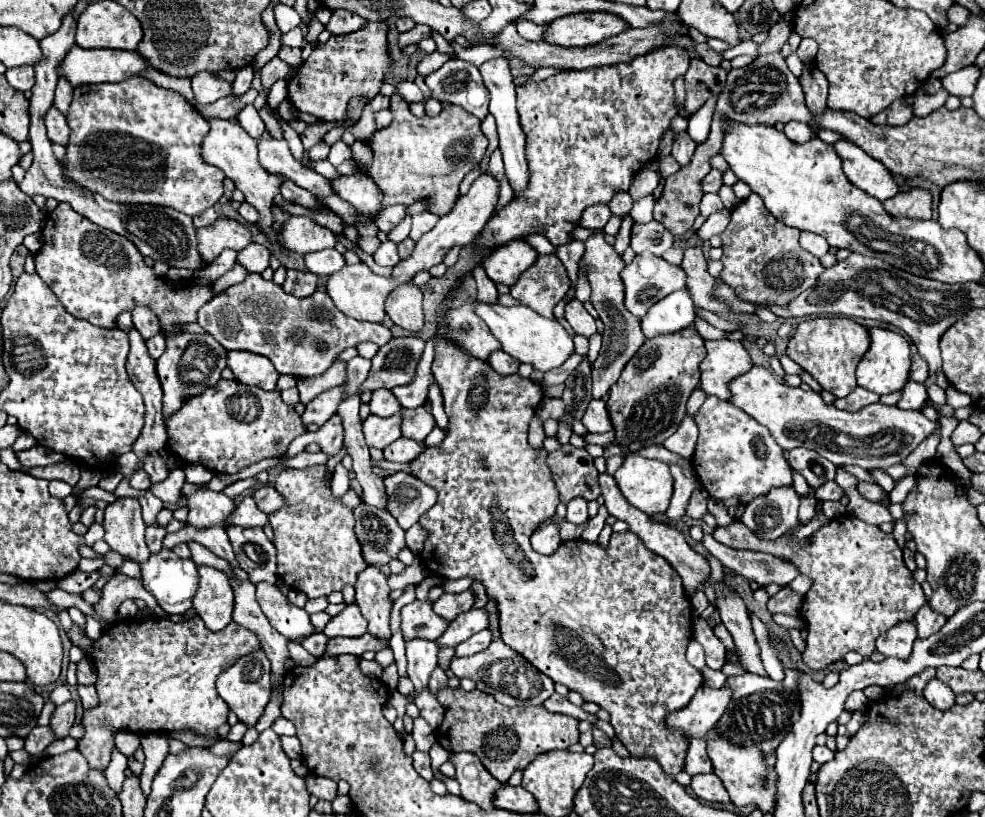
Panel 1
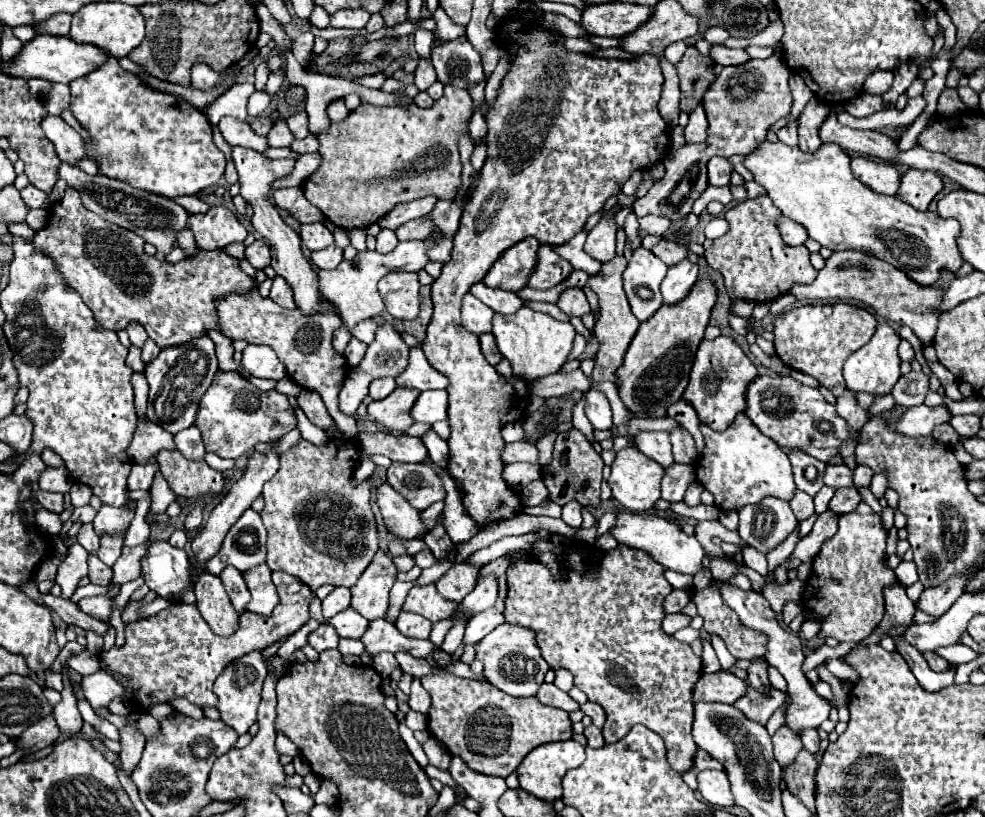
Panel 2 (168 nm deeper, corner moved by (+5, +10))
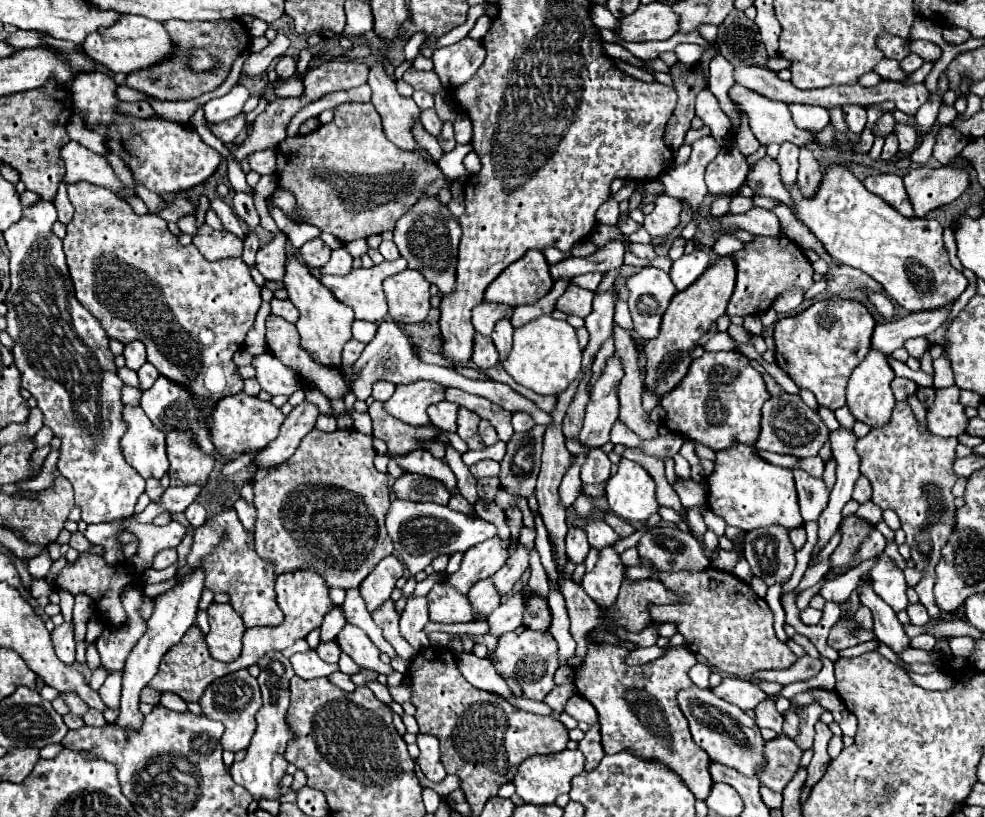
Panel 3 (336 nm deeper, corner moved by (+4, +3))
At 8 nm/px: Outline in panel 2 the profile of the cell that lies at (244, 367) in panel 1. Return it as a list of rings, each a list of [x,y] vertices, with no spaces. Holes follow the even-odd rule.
[[[249,344],[243,350],[243,370],[249,372],[255,378],[269,378],[269,380],[281,380],[287,376],[281,360],[275,356],[273,348]]]

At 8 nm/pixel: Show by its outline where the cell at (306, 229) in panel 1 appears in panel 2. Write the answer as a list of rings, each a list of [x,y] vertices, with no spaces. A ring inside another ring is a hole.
[[[321,222],[303,224],[301,226],[301,242],[303,242],[305,248],[315,252],[315,250],[323,250],[323,248],[331,246],[333,244],[333,234]]]

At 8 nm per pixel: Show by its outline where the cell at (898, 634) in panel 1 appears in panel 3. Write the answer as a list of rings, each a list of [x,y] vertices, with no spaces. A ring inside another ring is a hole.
[[[880,553],[878,557],[880,557],[878,565],[874,565],[870,571],[872,589],[896,613],[906,611],[908,597],[906,597],[906,579],[902,571],[896,567],[896,563],[886,553]]]

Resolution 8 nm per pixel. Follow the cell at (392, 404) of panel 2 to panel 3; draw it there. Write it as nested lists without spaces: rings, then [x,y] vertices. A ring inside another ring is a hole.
[[[416,381],[396,387],[394,395],[384,403],[388,415],[412,427],[434,427],[426,415],[430,403],[444,399],[444,385],[432,381]]]

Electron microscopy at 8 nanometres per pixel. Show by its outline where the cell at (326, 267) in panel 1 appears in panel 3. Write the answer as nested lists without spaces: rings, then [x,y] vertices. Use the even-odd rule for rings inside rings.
[[[336,249],[332,251],[330,261],[320,267],[322,275],[346,275],[352,269],[352,255],[346,249]]]

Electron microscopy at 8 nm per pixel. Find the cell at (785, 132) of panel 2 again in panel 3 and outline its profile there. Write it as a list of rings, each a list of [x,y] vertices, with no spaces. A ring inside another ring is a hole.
[[[784,141],[780,145],[780,153],[776,157],[776,161],[780,163],[780,175],[782,175],[782,183],[796,183],[796,171],[798,171],[798,147],[794,143]]]

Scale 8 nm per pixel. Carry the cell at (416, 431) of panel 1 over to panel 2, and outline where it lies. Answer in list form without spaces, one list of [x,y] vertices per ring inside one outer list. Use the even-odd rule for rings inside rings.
[[[445,390],[421,392],[415,406],[411,408],[411,416],[415,422],[427,422],[427,424],[447,420],[447,392]]]

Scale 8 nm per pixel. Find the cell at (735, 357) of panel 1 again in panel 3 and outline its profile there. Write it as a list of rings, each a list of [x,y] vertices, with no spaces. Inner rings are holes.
[[[718,351],[698,357],[684,377],[684,383],[680,383],[672,395],[664,395],[660,405],[668,413],[664,425],[670,431],[720,451],[730,447],[732,439],[740,443],[754,443],[758,439],[760,409],[768,397],[770,393],[766,391],[762,375],[750,367],[740,351]]]

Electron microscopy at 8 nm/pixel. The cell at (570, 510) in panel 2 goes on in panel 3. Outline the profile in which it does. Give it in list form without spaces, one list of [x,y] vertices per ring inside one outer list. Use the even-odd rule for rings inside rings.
[[[570,527],[568,535],[566,535],[566,555],[574,561],[574,563],[582,563],[586,559],[590,551],[586,533],[582,527]]]

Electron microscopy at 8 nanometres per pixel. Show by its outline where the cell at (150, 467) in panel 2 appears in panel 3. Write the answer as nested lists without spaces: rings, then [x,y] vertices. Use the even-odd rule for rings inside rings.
[[[126,407],[124,421],[128,423],[128,431],[122,439],[126,463],[144,479],[162,479],[168,471],[166,435],[150,423],[140,407]]]

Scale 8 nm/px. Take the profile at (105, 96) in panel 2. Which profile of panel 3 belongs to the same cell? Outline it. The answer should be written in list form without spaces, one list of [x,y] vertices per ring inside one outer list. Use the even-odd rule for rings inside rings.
[[[84,73],[78,75],[72,83],[72,103],[74,111],[82,115],[86,129],[104,137],[110,153],[118,155],[130,167],[136,183],[144,185],[152,193],[170,195],[202,185],[216,173],[222,157],[212,147],[208,147],[196,131],[192,131],[186,123],[168,121],[164,117],[140,119],[120,113],[120,99],[116,95],[116,89],[118,85],[106,73]]]

